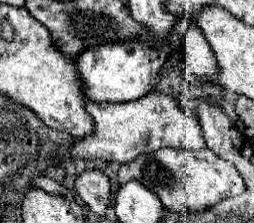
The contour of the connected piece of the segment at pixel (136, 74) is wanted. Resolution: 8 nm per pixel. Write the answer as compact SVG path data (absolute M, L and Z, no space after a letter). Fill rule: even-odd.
M137 39L91 47L75 59L75 65L87 101L133 101L147 95L147 91L155 85L155 77L167 61L167 55L167 47L153 49L147 47L145 41L141 43L141 39Z

